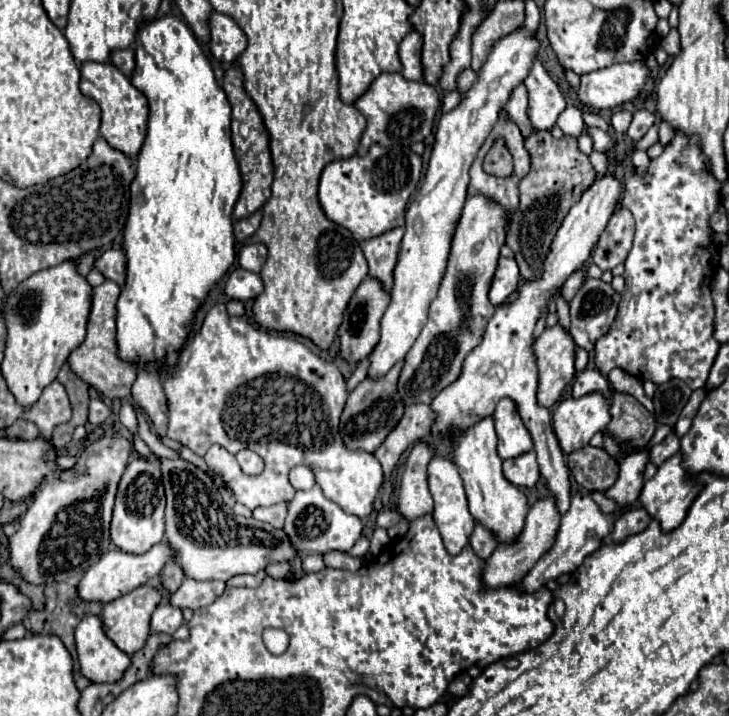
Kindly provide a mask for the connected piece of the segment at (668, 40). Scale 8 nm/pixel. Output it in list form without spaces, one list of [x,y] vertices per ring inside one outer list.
[[[670,28],[668,36],[662,38],[660,46],[670,54],[670,56],[676,56],[680,52],[680,40],[678,40],[678,30],[676,28]]]

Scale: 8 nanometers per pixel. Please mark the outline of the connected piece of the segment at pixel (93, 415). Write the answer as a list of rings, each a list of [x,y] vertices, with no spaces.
[[[90,400],[90,410],[88,410],[88,422],[90,424],[102,424],[110,414],[110,408],[100,400]]]

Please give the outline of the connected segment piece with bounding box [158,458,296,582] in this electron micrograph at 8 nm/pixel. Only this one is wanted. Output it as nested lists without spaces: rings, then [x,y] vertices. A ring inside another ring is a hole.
[[[158,458],[158,462],[164,478],[164,492],[166,492],[166,538],[172,550],[176,550],[174,562],[182,568],[186,578],[194,578],[194,580],[216,578],[226,582],[236,574],[254,574],[258,570],[264,570],[268,562],[286,562],[296,556],[296,550],[292,548],[284,530],[278,530],[266,522],[256,522],[256,518],[236,516],[234,510],[222,502],[220,490],[204,470],[182,458],[174,458],[174,460]]]

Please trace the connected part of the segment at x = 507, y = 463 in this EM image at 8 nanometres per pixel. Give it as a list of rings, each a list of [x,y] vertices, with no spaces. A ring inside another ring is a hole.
[[[534,452],[522,454],[520,458],[504,460],[502,468],[504,468],[504,478],[508,478],[508,482],[512,482],[514,486],[532,488],[540,478],[540,470],[538,470]]]

